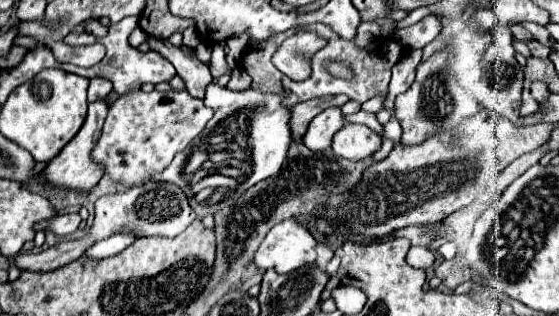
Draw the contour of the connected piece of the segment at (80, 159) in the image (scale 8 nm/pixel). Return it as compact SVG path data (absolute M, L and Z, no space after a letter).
M107 99L103 101L95 101L95 103L89 103L89 111L87 111L87 119L83 123L83 127L79 129L79 133L57 153L57 157L53 161L49 161L45 165L45 169L41 171L43 179L49 183L49 185L55 185L55 187L65 187L65 189L71 189L71 191L85 191L89 193L97 183L99 179L103 177L101 173L101 167L97 167L91 159L89 159L89 153L95 145L95 141L99 139L101 135L101 127L103 127L103 121L107 117Z

